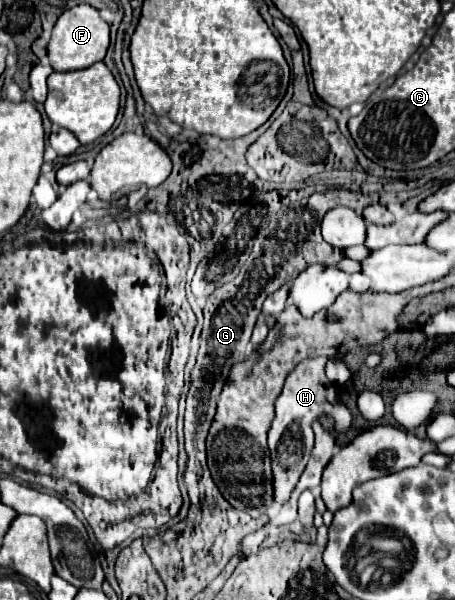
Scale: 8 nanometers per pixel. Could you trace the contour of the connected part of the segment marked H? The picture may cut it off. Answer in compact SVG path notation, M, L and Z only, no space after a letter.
M328 358L304 360L290 372L286 378L284 390L276 400L276 418L268 432L268 446L272 454L272 472L274 472L274 498L278 504L284 504L290 498L300 474L304 472L310 452L314 448L314 430L312 422L320 416L330 416L336 422L336 432L344 432L352 424L352 414L338 396L338 386L326 378L324 366Z

